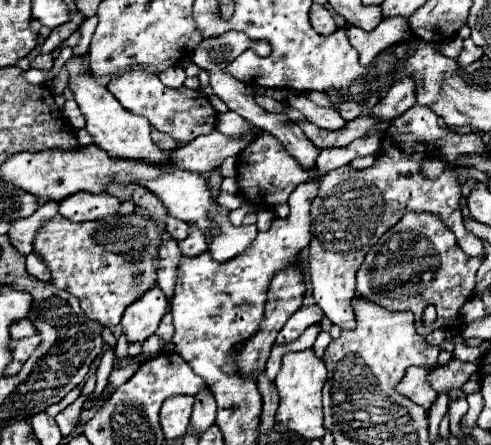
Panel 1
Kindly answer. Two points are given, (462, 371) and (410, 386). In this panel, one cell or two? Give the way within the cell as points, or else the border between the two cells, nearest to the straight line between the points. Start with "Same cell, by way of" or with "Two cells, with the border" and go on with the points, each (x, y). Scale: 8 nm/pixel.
Two cells, with the border (433, 367), (433, 370), (429, 371), (428, 378), (430, 384), (432, 385), (432, 388), (436, 390), (437, 393), (439, 393)

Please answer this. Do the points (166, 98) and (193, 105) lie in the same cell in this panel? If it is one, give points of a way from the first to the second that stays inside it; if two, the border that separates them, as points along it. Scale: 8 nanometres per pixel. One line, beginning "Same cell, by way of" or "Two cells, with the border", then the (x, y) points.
Same cell, by way of (178, 105)

